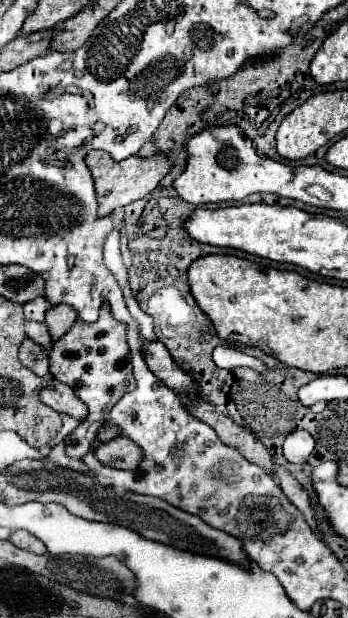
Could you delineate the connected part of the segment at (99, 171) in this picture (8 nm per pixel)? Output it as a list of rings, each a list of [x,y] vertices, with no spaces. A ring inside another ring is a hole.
[[[89,151],[85,157],[85,163],[91,169],[93,179],[95,179],[95,191],[97,191],[97,201],[99,201],[97,213],[105,217],[105,215],[111,215],[117,207],[125,207],[133,201],[147,197],[173,167],[173,161],[167,161],[167,159],[169,157],[165,157],[165,153],[155,153],[151,157],[133,155],[123,161],[113,161],[105,151]]]

